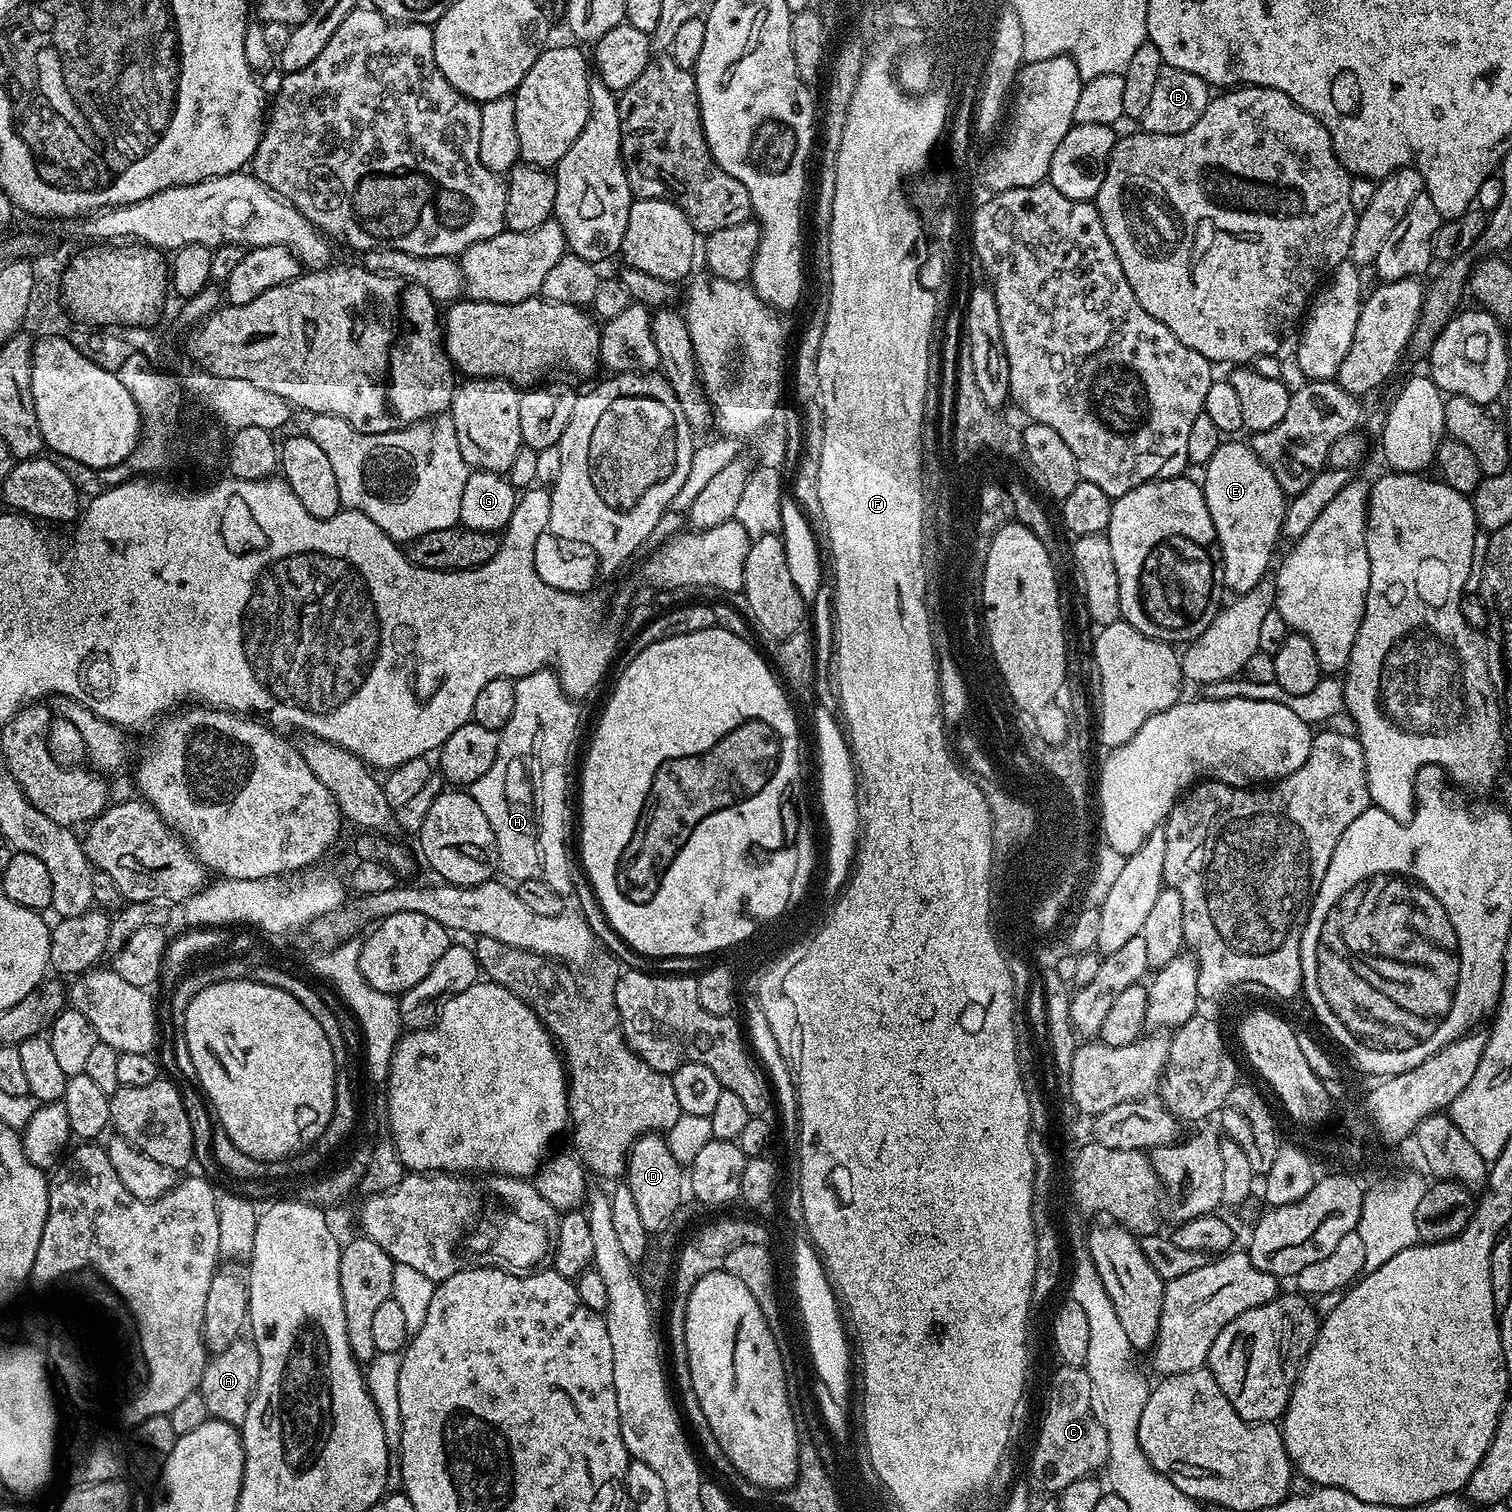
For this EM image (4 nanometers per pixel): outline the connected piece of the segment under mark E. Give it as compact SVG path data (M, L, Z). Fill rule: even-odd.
M1240 438L1225 439L1214 450L1214 458L1203 465L1204 480L1202 487L1206 506L1210 510L1210 518L1214 522L1216 542L1220 546L1220 558L1224 565L1224 588L1232 594L1241 594L1254 590L1259 582L1268 575L1268 563L1276 552L1276 543L1282 540L1284 531L1284 509L1286 494L1282 486L1278 486L1278 478L1258 458L1258 454Z

